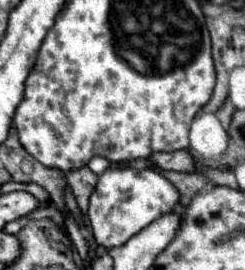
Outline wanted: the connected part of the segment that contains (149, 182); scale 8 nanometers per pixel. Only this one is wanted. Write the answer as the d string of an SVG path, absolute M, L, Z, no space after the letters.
M108 168L98 180L98 186L90 198L90 208L88 208L88 218L96 242L104 248L122 246L126 240L130 240L142 228L152 224L156 218L172 212L172 208L178 204L178 198L180 196L176 188L154 168L144 168L144 170Z

